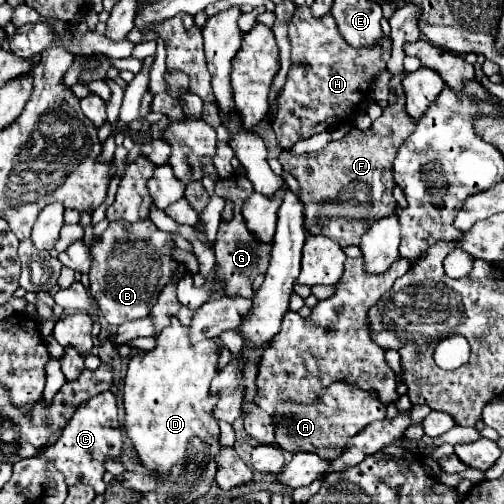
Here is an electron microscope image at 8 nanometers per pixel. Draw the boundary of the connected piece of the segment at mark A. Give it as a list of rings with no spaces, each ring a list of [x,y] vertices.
[[[333,382],[325,392],[321,392],[321,404],[301,406],[301,404],[277,404],[275,412],[285,412],[285,416],[273,416],[277,446],[289,452],[315,452],[325,460],[341,456],[343,444],[361,432],[369,422],[385,418],[385,406],[377,400],[373,392],[365,392],[347,382]]]

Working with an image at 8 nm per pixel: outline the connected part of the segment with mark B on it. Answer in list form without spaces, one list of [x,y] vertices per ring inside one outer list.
[[[115,220],[103,234],[95,236],[93,244],[89,246],[93,258],[89,272],[91,280],[89,294],[99,304],[101,318],[109,326],[121,326],[125,322],[149,316],[153,304],[157,302],[157,296],[161,294],[161,288],[165,288],[169,280],[179,280],[179,272],[185,272],[185,268],[181,268],[181,262],[171,258],[173,248],[175,248],[173,236],[169,232],[161,232],[151,220],[141,220],[137,224],[125,224],[125,220]]]

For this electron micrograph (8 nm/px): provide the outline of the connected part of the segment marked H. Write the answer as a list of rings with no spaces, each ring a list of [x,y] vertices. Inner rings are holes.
[[[307,6],[295,10],[289,20],[291,42],[291,68],[285,88],[279,96],[279,108],[275,116],[277,144],[287,150],[295,142],[311,138],[313,134],[341,126],[355,112],[357,104],[369,94],[371,82],[381,74],[391,58],[391,42],[383,38],[375,48],[351,48],[337,32],[331,14],[313,18]]]

